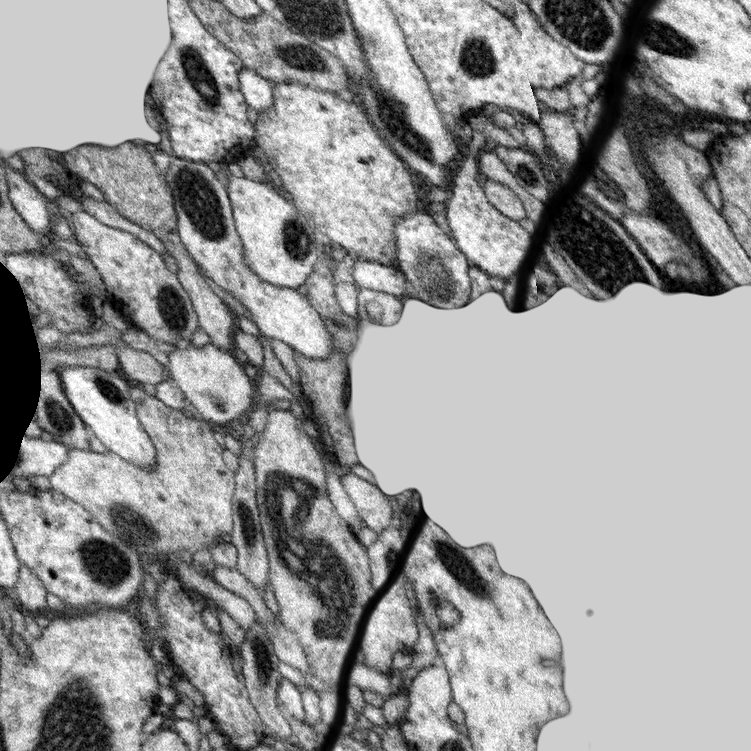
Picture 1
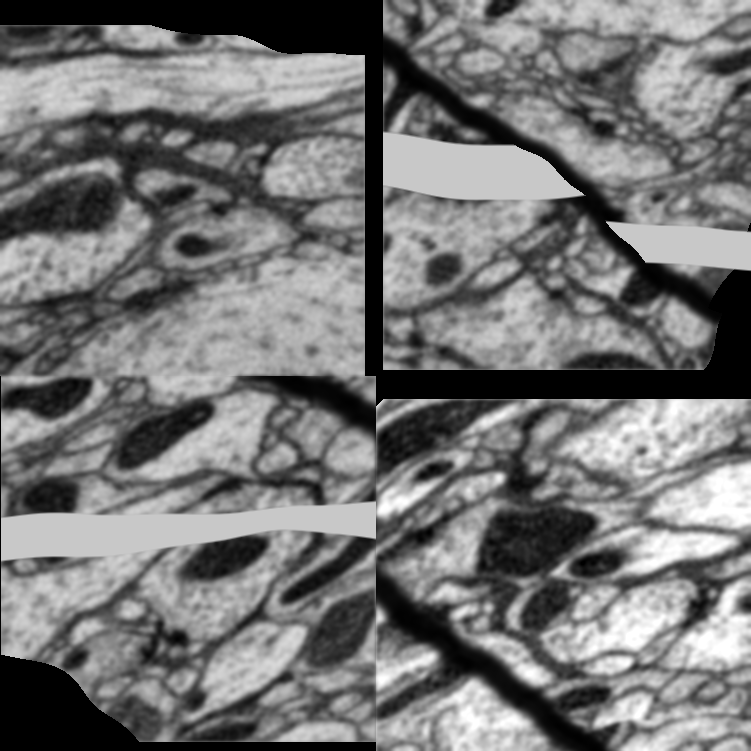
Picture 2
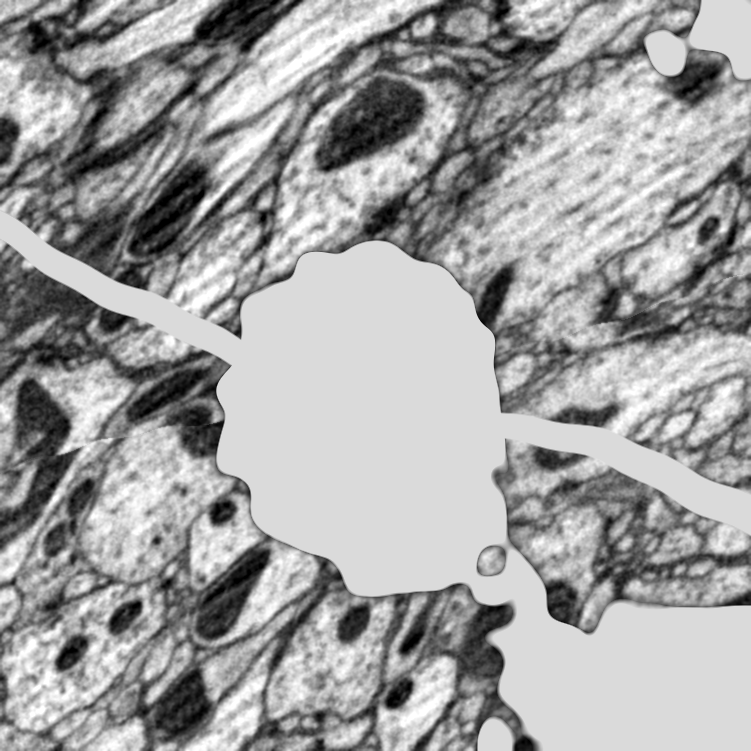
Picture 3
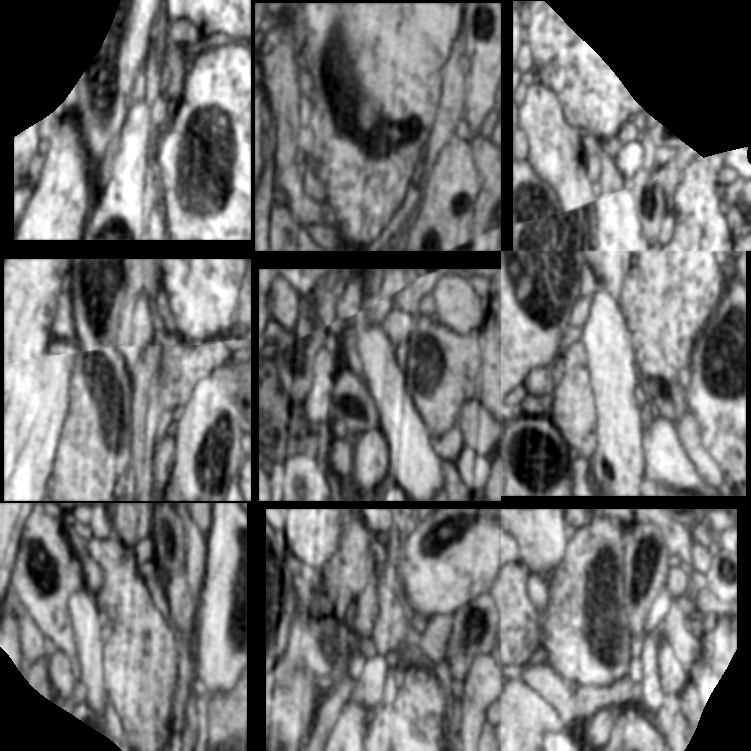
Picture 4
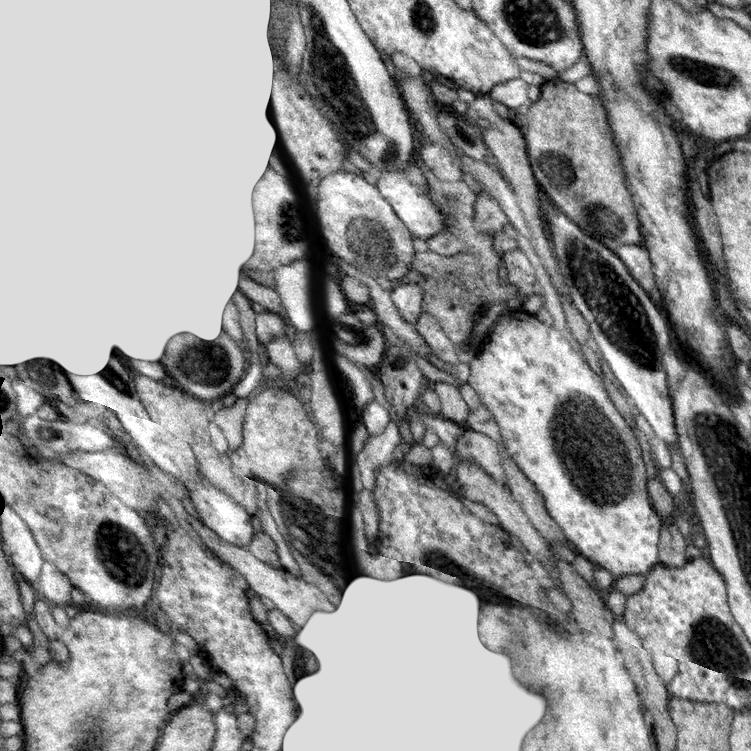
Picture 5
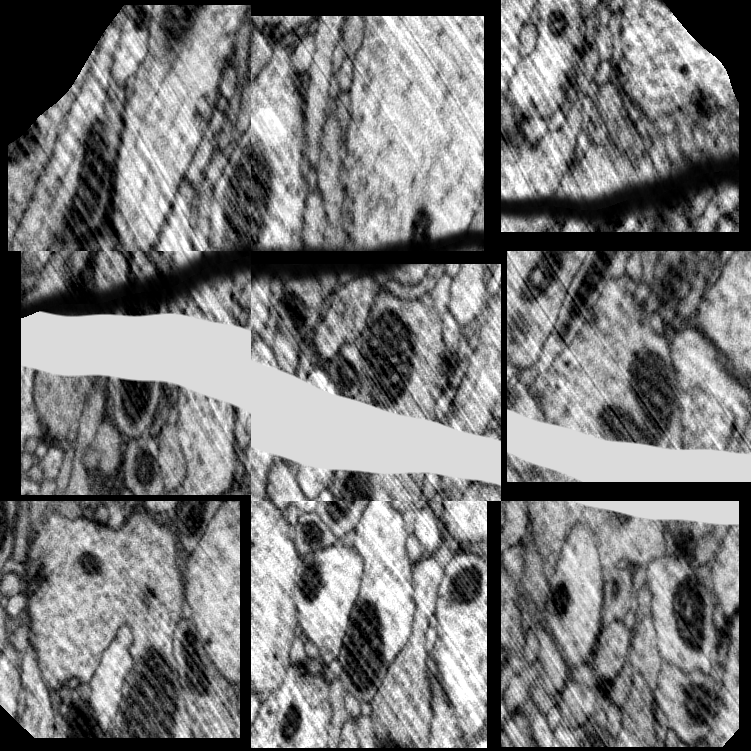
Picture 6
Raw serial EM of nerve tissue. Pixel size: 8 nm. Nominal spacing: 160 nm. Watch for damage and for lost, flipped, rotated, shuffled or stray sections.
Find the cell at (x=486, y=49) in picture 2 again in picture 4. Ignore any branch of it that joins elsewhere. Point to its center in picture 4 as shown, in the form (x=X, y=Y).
(x=457, y=306)

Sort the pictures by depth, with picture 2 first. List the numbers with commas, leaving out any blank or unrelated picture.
2, 3, 6, 1, 5, 4

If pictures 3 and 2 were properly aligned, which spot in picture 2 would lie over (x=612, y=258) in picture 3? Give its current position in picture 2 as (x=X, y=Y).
(x=644, y=38)

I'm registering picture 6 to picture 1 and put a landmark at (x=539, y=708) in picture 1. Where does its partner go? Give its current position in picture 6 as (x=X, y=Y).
(x=457, y=23)

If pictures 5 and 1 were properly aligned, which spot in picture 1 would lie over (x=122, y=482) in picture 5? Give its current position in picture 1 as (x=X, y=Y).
(x=102, y=499)

